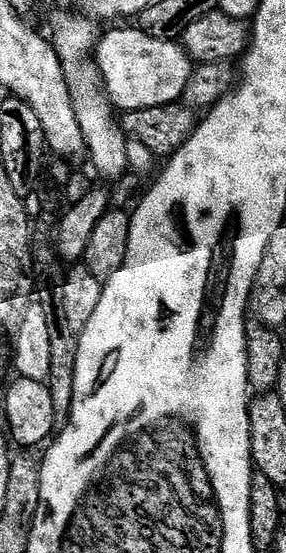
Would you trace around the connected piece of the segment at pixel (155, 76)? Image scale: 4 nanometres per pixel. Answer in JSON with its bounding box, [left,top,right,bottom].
[93,25,193,112]

